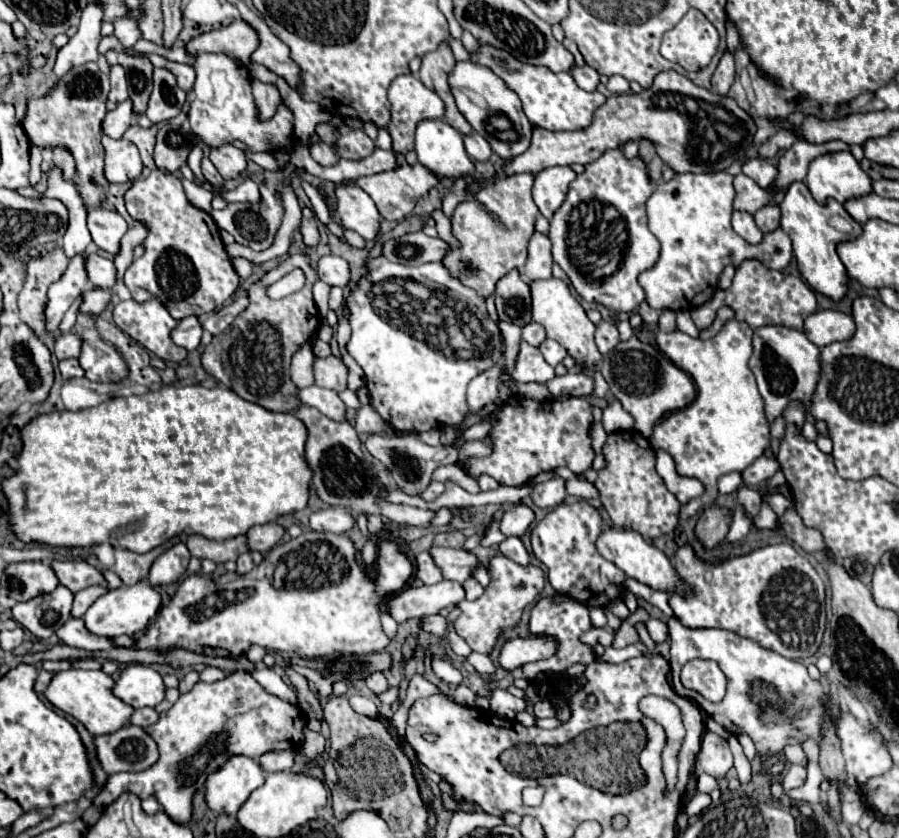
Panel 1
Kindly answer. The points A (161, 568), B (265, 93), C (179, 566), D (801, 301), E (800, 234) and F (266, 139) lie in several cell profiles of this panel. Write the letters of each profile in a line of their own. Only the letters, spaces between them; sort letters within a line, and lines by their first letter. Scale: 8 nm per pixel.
A C
B
D
E
F

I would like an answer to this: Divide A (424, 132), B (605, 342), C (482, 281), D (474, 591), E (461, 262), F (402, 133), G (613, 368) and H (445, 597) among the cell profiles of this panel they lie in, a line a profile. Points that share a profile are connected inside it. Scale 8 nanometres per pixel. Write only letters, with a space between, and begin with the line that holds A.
A
B
C E
D
F
G
H

